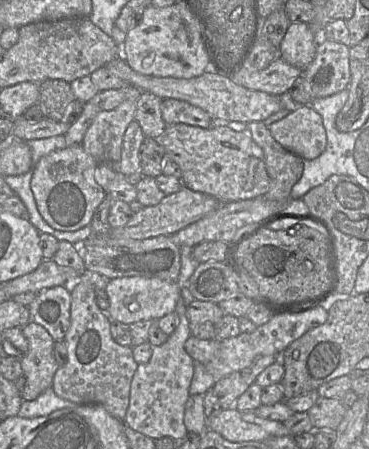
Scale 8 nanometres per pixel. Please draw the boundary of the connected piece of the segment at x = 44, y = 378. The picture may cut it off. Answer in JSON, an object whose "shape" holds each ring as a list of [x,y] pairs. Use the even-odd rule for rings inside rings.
{"shape":[[[35,322],[25,325],[22,332],[28,341],[28,351],[20,359],[26,381],[21,398],[32,401],[53,385],[53,378],[58,369],[54,357],[55,341]]]}

